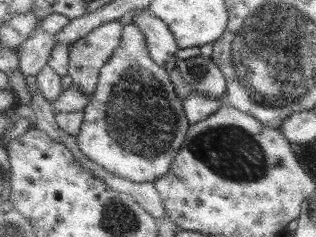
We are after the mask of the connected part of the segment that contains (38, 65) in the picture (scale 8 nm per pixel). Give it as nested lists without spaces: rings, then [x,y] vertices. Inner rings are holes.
[[[41,23],[33,36],[28,38],[18,49],[19,66],[26,77],[37,77],[49,65],[55,45],[55,36],[50,35]]]

